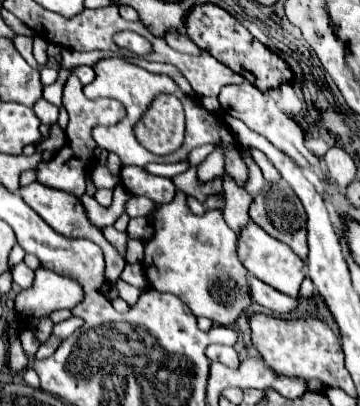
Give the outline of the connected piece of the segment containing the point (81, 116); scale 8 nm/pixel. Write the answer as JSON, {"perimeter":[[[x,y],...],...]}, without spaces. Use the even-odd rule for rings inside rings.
{"perimeter":[[[68,76],[66,84],[64,84],[64,94],[62,94],[62,104],[68,110],[68,126],[66,126],[66,146],[62,146],[52,162],[44,162],[38,164],[38,172],[36,172],[36,180],[64,190],[76,198],[80,198],[86,192],[86,176],[90,166],[94,164],[94,152],[96,152],[96,142],[92,138],[92,130],[94,126],[108,126],[116,124],[125,116],[125,109],[123,105],[112,98],[99,98],[97,100],[88,100],[83,93],[83,84],[76,78],[76,76]]]}

